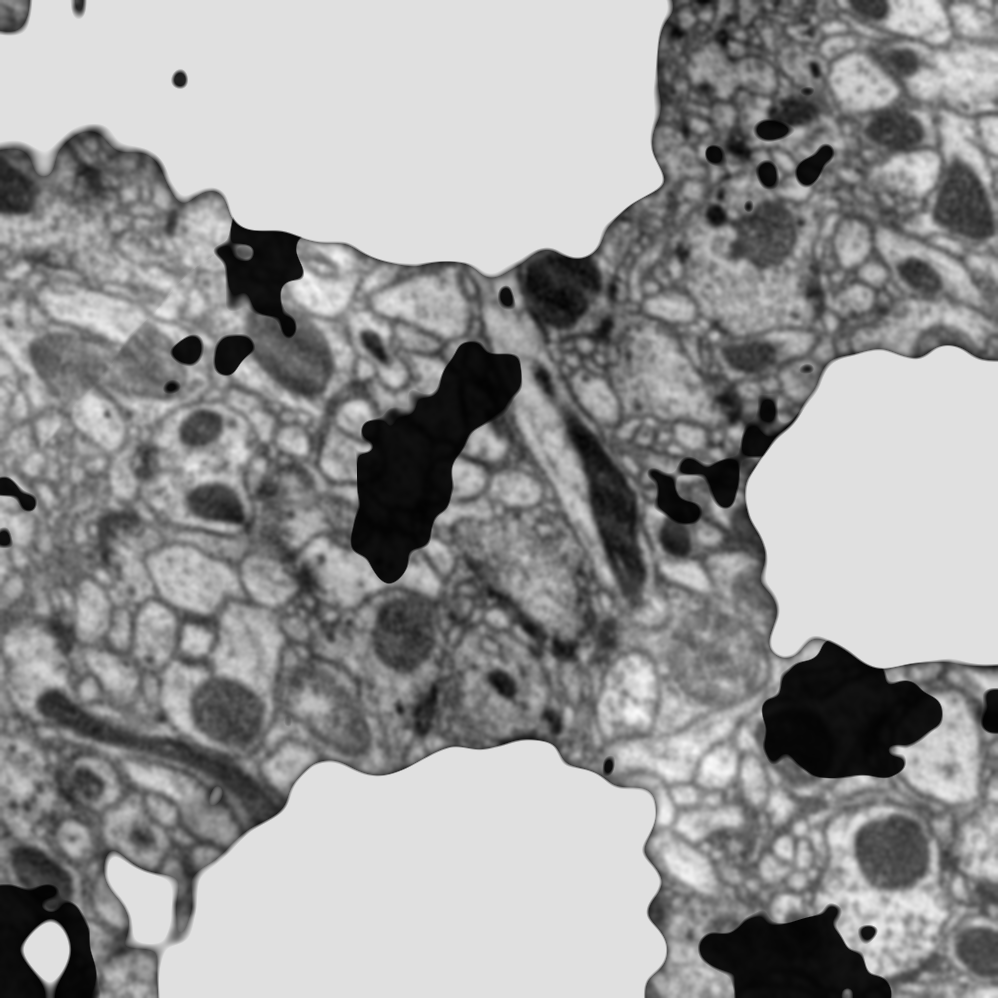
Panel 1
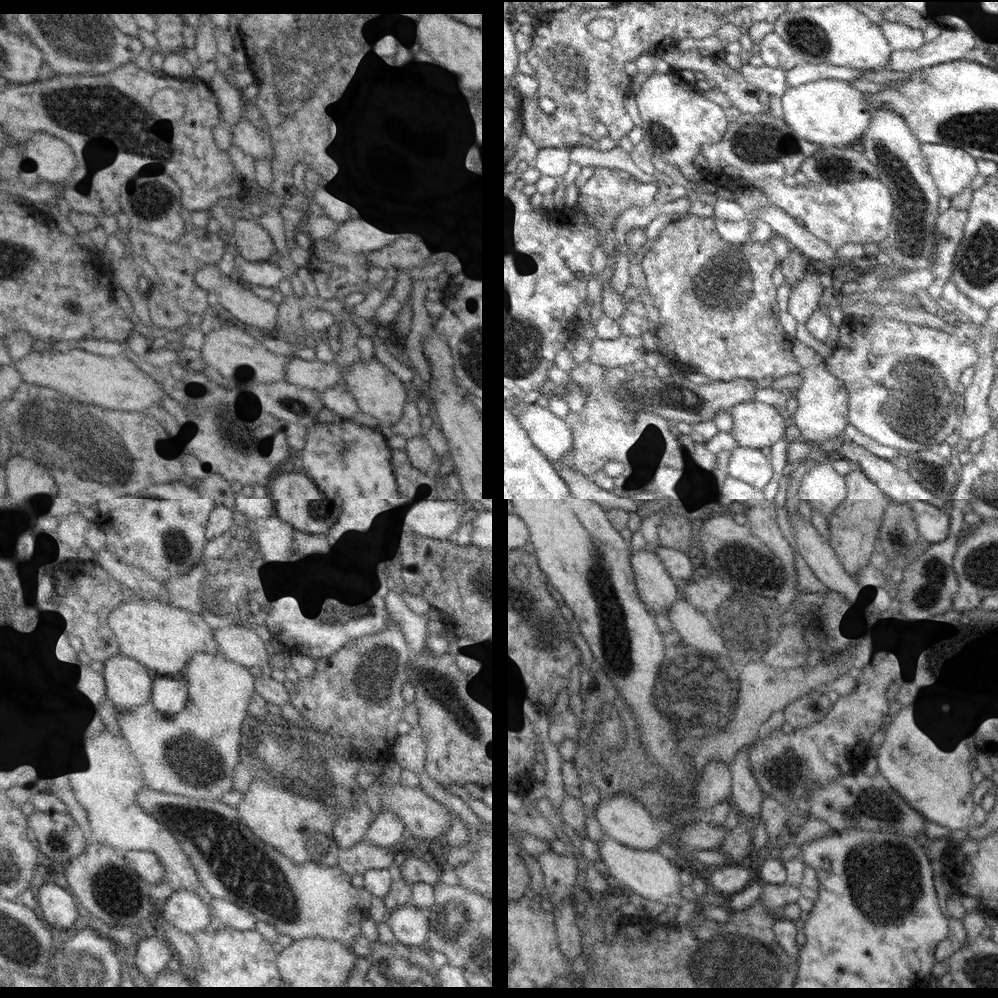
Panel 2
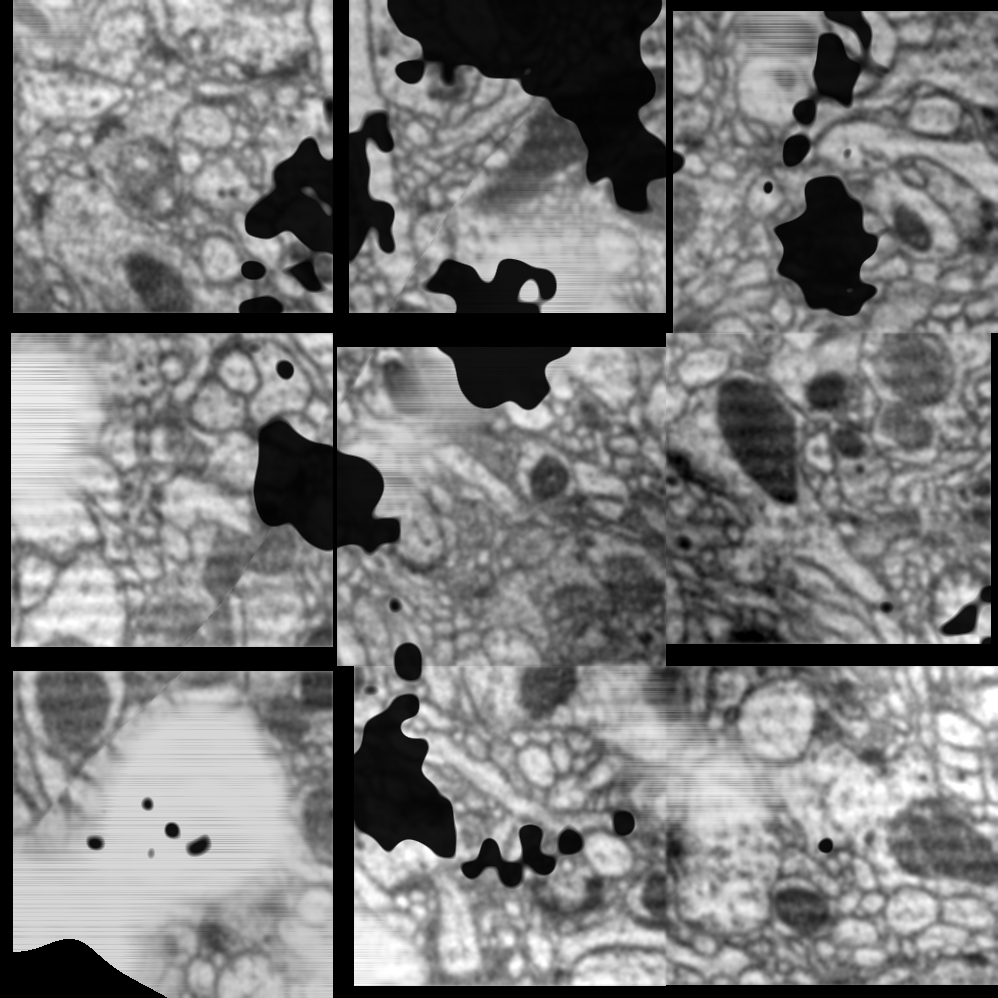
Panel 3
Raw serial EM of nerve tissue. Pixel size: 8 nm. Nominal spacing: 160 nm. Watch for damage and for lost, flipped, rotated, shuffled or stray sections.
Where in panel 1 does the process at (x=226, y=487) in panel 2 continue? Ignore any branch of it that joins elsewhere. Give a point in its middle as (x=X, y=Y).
(x=254, y=407)

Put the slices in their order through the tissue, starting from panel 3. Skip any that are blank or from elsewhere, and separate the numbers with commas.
3, 1, 2

